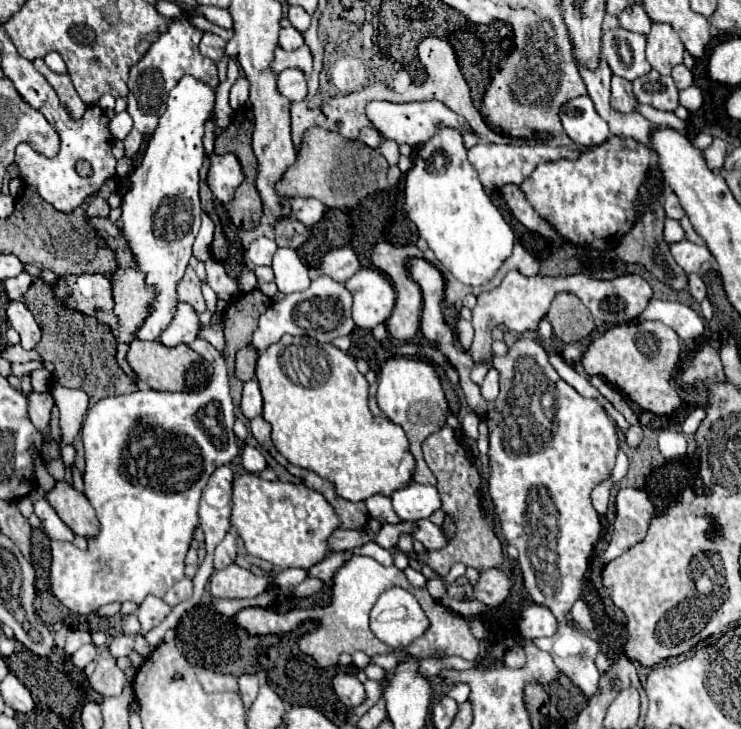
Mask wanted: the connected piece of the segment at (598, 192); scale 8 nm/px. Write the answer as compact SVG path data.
M609 137L577 159L545 161L519 185L533 209L573 245L615 247L635 223L637 193L651 165L651 149L629 137Z

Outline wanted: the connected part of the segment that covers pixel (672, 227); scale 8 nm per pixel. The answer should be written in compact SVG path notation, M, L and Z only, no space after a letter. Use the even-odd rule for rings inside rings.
M665 219L665 227L663 227L663 239L671 245L671 243L677 243L677 241L681 241L685 237L685 233L683 233L683 229L681 229L681 225L679 225L679 221L675 221L675 219Z

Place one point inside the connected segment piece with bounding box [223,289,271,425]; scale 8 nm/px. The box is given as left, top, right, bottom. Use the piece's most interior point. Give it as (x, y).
(241, 316)

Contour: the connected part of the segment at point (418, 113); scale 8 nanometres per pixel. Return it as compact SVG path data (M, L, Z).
M371 101L365 107L367 119L371 121L371 125L381 133L381 137L391 139L395 143L407 143L411 147L419 147L423 145L435 131L437 125L449 125L455 129L469 129L465 125L465 121L461 121L461 117L457 117L457 113L453 113L451 109L447 109L445 105L441 105L439 101L421 101L421 103L391 103L391 101Z

